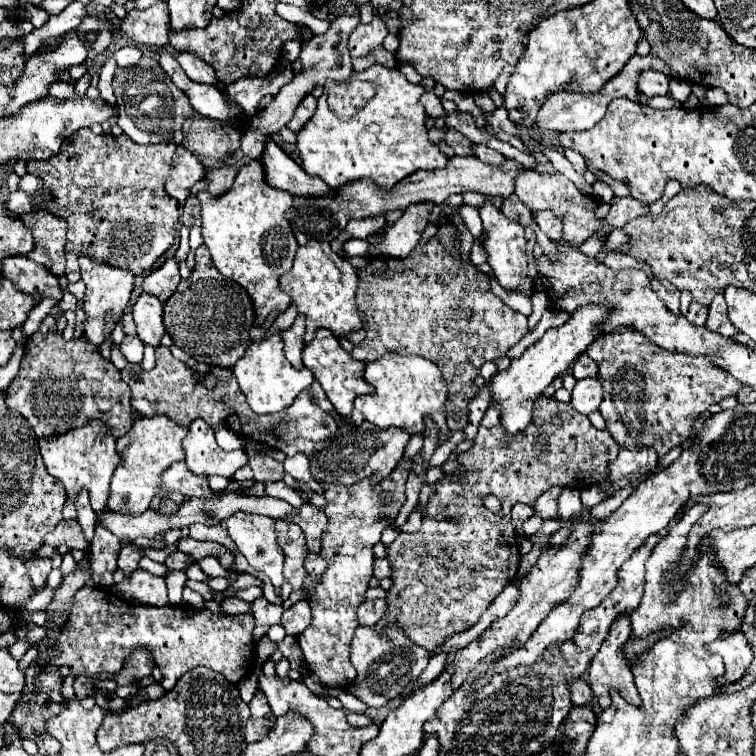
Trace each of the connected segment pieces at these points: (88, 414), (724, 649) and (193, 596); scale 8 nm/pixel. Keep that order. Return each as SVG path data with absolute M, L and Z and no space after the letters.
M52 315L44 317L44 321L40 323L40 329L28 339L26 351L20 363L20 373L6 389L6 405L10 411L20 413L32 425L36 437L46 437L46 439L66 433L70 429L84 427L94 419L106 423L106 429L110 431L110 435L118 439L134 423L130 417L130 387L122 381L120 371L110 361L106 361L96 351L96 347L90 345L84 337L80 337L78 341L74 339L64 341L56 333L56 319Z
M742 631L718 637L714 641L714 653L724 659L725 673L720 677L722 683L736 683L738 679L742 679L742 675L752 663L752 649Z
M184 589L184 605L190 607L190 609L196 609L196 611L204 611L206 609L206 601L202 599L202 595L198 595L196 591L192 589Z

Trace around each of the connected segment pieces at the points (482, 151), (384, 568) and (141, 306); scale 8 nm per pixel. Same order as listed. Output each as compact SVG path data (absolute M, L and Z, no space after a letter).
M474 145L475 156L484 163L500 165L506 159L501 153L486 147L485 145Z
M374 559L374 577L378 577L378 579L392 577L392 567L390 567L388 559Z
M142 293L132 307L134 313L134 323L136 323L136 333L144 345L158 347L162 335L166 333L164 323L162 323L162 303L154 295Z

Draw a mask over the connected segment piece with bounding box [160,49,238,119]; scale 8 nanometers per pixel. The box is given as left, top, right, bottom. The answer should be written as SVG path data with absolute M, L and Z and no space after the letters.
M160 49L160 67L168 73L172 83L188 97L192 109L204 117L210 119L230 119L230 115L236 115L234 107L222 99L222 91L214 85L204 85L204 83L192 83L182 67L178 67L178 61L166 51Z

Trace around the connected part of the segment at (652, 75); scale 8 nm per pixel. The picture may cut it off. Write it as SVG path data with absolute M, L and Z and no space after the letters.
M642 71L638 77L638 89L648 97L668 95L668 77L658 71Z

